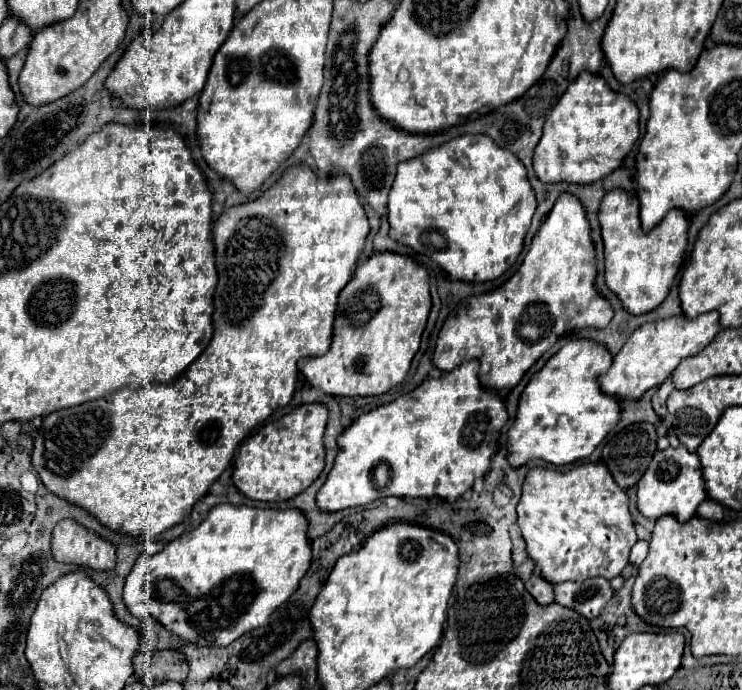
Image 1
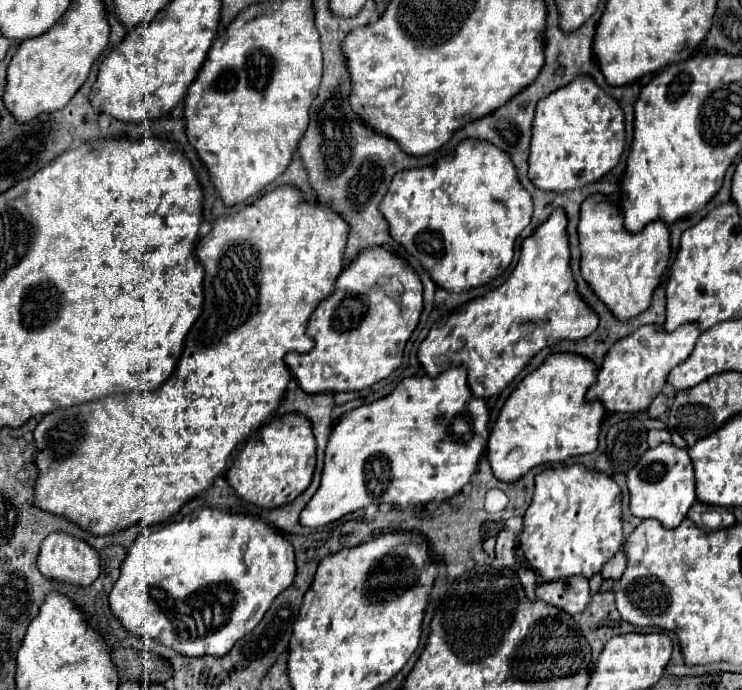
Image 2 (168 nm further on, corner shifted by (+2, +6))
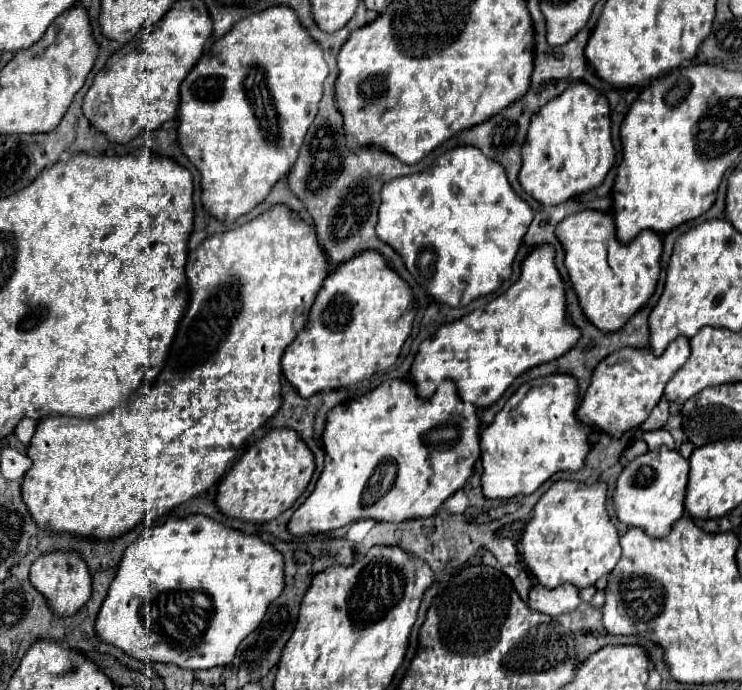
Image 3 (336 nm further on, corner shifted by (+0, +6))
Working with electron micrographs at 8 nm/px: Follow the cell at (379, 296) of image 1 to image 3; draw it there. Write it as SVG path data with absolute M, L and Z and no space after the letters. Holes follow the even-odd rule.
M366 250L364 254L356 254L356 258L340 264L324 282L316 302L310 310L310 318L306 328L298 334L298 338L288 346L282 356L284 376L292 382L302 398L310 398L316 392L354 386L362 380L368 380L374 372L390 368L408 340L412 332L412 322L416 318L418 304L412 294L412 286L404 282L390 266L384 262L384 256L376 250Z

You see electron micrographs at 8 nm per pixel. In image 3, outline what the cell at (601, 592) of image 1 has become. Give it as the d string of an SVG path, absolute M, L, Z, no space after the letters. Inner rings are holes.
M536 584L530 590L528 606L532 610L552 614L554 618L558 618L558 616L570 614L578 608L578 604L582 602L578 592L580 592L580 588L576 588L576 586L558 586L554 590L548 590L548 588Z

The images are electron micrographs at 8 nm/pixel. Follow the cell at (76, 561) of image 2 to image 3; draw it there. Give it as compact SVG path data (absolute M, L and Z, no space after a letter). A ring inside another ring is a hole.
M56 550L56 552L42 554L40 558L34 560L32 570L30 570L30 582L32 582L32 586L36 586L36 590L40 590L48 598L48 602L56 614L70 616L70 614L78 612L90 598L92 576L90 576L88 564L82 560L82 556L78 552Z

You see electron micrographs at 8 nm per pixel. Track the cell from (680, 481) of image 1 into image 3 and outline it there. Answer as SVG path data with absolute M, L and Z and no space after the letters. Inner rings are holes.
M666 446L646 452L632 460L620 474L616 492L614 492L614 508L620 522L644 528L646 534L654 538L664 538L670 534L672 524L684 516L684 498L688 486L690 464L680 456L678 450L670 450Z

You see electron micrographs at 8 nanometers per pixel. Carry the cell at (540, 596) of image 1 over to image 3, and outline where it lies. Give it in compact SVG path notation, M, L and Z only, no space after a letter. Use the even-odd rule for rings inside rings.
M506 566L504 568L504 574L512 578L512 582L514 582L516 590L518 590L520 598L526 602L528 600L528 592L532 588L532 580L530 580L528 572L524 568L520 568L520 566Z

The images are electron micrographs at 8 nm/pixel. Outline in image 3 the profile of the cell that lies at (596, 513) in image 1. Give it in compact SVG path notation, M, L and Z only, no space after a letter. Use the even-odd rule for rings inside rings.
M558 480L542 494L522 536L524 562L542 586L556 588L570 582L586 588L614 570L622 550L618 528L606 512L606 500L608 486L602 480L592 484Z

